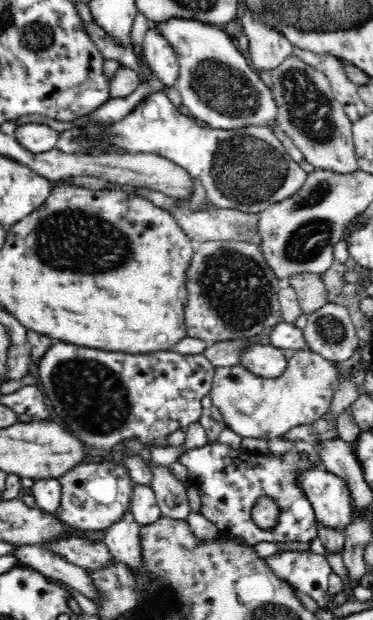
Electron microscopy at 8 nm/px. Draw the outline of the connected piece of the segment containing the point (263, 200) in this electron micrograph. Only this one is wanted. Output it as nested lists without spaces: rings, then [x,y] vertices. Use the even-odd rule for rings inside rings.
[[[165,89],[149,91],[139,101],[139,104],[131,110],[131,114],[127,114],[125,118],[109,126],[109,128],[105,128],[107,140],[103,140],[101,144],[88,142],[88,140],[82,138],[83,135],[85,134],[82,134],[78,128],[74,130],[65,128],[57,137],[54,147],[68,153],[84,154],[89,145],[97,145],[97,149],[106,149],[107,145],[115,145],[119,149],[125,149],[125,152],[144,152],[161,155],[163,158],[167,158],[167,160],[182,166],[193,178],[201,182],[201,186],[205,190],[205,200],[207,202],[217,208],[229,208],[231,210],[248,212],[249,214],[263,212],[271,204],[290,197],[303,184],[307,174],[299,167],[297,162],[291,159],[281,142],[265,125],[251,125],[229,130],[216,129],[209,126],[203,127],[194,118],[189,118],[182,114],[172,104]]]

